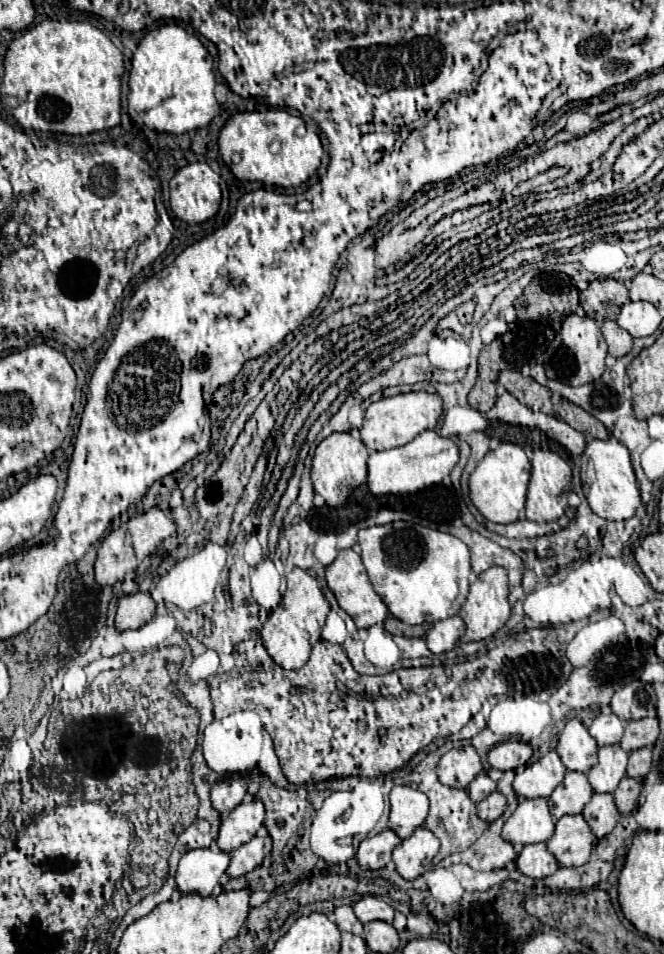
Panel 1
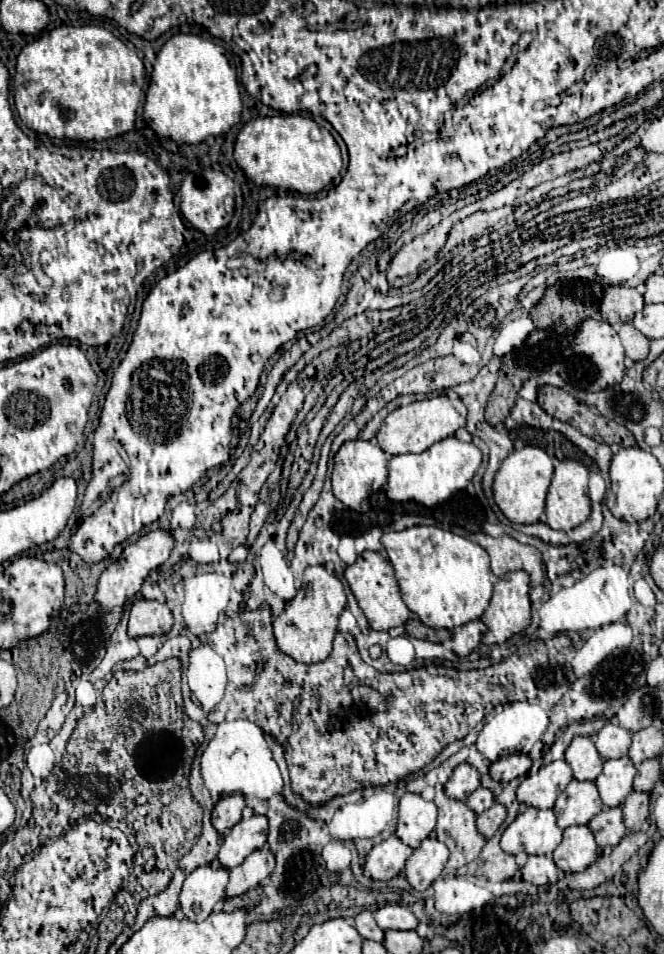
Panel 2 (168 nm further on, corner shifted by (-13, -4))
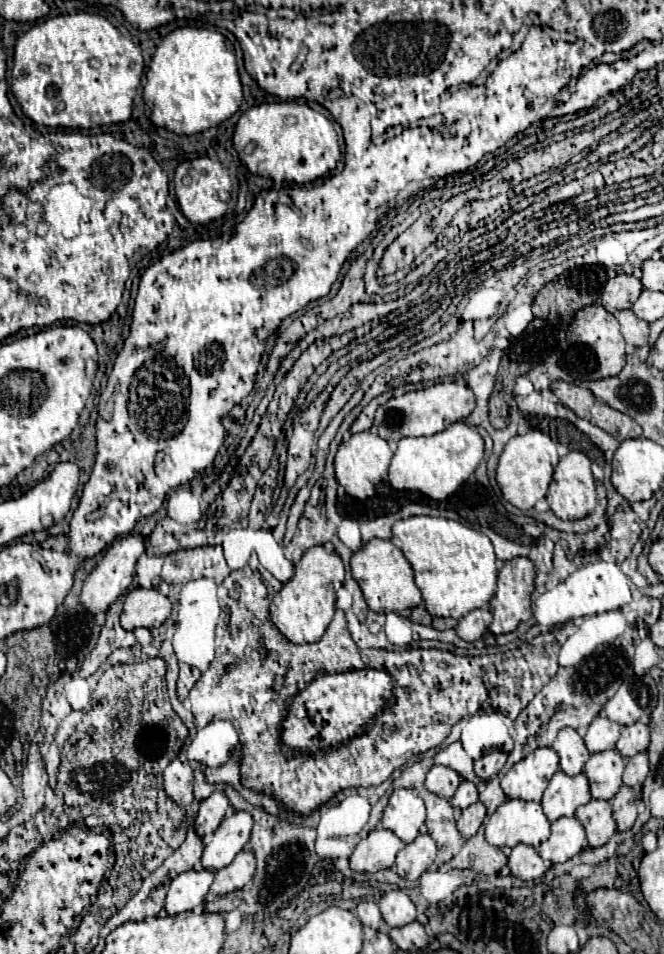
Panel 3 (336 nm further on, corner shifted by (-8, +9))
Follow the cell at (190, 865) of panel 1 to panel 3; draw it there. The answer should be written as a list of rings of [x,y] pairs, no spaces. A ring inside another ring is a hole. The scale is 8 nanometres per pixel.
[[[198,868],[198,870],[186,870],[182,874],[178,874],[168,890],[166,896],[166,910],[168,914],[180,914],[180,912],[188,912],[194,910],[196,906],[200,906],[206,900],[206,894],[212,886],[214,880],[214,872],[206,870],[206,868]]]

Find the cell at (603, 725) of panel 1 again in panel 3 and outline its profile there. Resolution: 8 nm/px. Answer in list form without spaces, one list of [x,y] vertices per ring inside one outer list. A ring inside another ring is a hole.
[[[600,714],[588,726],[584,742],[586,742],[586,748],[594,754],[594,752],[604,752],[614,748],[618,742],[618,736],[620,736],[620,724]]]

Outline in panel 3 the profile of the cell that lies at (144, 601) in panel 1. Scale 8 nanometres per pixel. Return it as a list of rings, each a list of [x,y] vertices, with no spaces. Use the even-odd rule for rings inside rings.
[[[134,588],[126,594],[124,600],[124,610],[120,614],[120,624],[126,630],[134,628],[158,628],[172,612],[172,602],[158,592],[156,588],[144,590],[144,588]]]

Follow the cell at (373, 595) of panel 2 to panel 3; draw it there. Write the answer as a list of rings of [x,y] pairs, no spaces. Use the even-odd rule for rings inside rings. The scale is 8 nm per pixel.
[[[370,540],[366,542],[358,552],[350,558],[352,576],[362,588],[362,594],[366,598],[366,604],[376,614],[390,614],[390,612],[404,612],[412,610],[422,602],[422,596],[414,584],[414,572],[410,564],[406,564],[406,558],[402,556],[402,550],[394,546],[390,540]]]

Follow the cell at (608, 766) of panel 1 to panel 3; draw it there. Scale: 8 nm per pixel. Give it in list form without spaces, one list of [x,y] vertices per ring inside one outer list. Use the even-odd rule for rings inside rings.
[[[604,750],[604,752],[592,754],[584,768],[584,774],[590,780],[592,798],[610,800],[622,786],[624,766],[626,766],[626,760],[620,756],[618,750]]]

